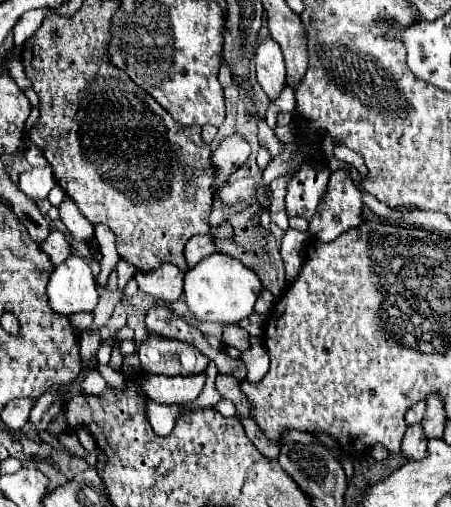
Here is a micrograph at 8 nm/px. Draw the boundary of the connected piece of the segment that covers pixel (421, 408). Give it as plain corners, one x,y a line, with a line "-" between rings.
425,400
417,402
415,406
409,408
409,412
405,414
405,422
407,422
407,426
411,426
411,424
417,424
423,416
425,416

